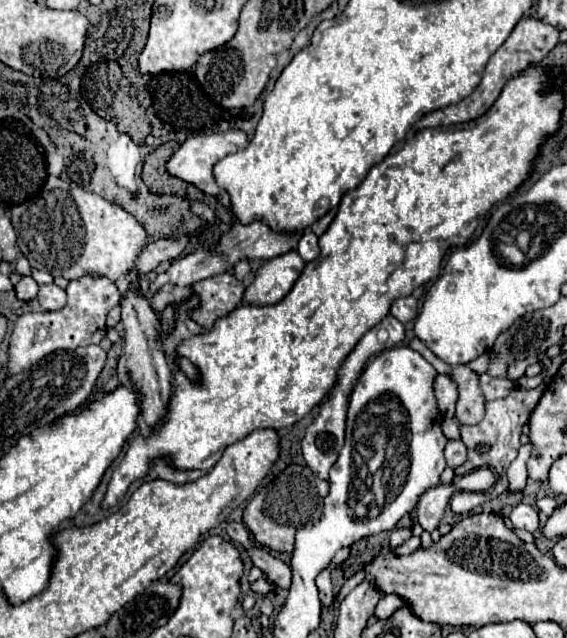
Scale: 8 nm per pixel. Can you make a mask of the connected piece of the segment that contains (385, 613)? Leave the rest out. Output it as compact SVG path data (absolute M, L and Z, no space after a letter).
M385 595L385 597L377 603L377 607L375 607L375 611L373 611L373 617L375 617L375 619L389 619L401 605L403 605L403 603L401 603L399 597L395 597L395 595Z

